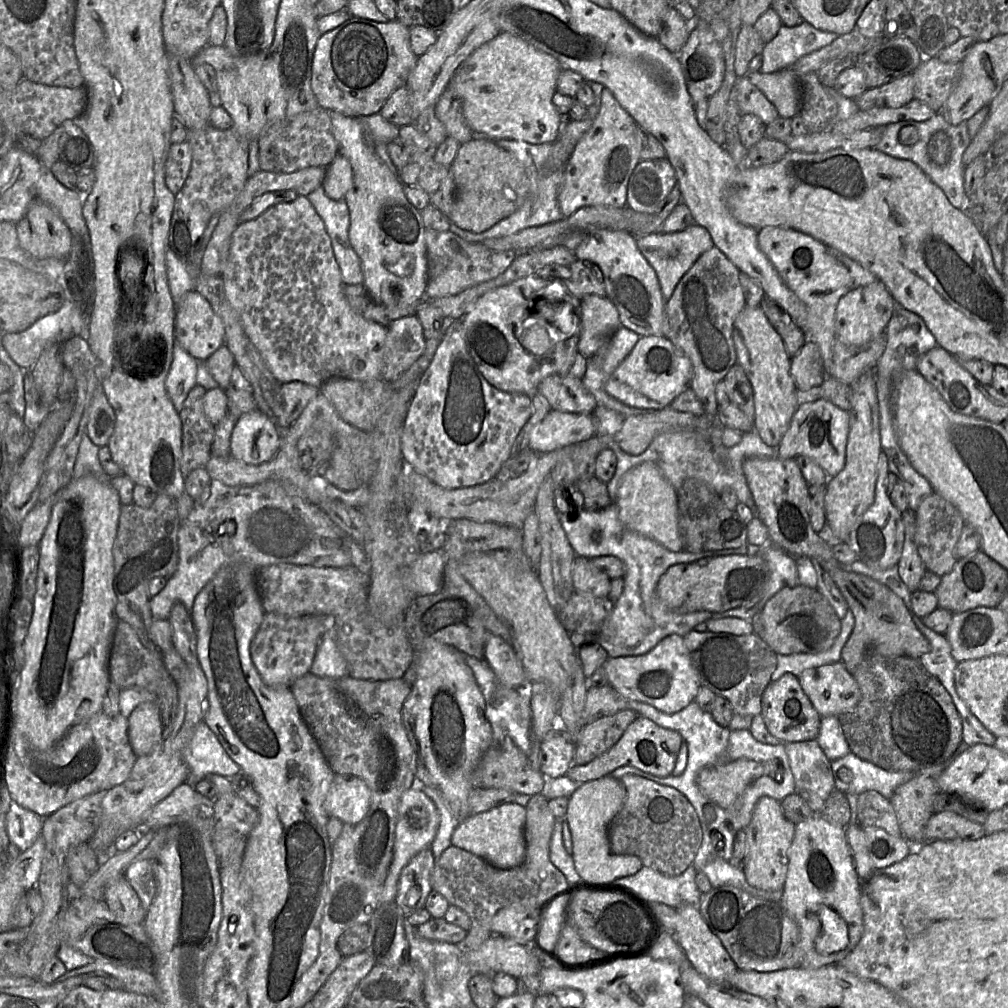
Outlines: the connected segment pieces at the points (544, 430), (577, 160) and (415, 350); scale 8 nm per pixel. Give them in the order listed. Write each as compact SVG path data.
M551 409L534 426L528 448L539 455L574 445L596 435L592 414L579 414Z
M603 88L599 112L584 136L578 141L564 166L558 204L564 217L584 206L627 206L629 178L640 161L635 132L637 123L619 104L608 88Z
M416 314L396 319L386 328L382 379L391 383L423 355L426 339Z

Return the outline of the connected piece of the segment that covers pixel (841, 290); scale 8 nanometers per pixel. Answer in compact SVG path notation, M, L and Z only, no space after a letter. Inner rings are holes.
M765 227L758 231L758 246L778 272L784 284L807 308L806 338L819 349L825 378L832 378L835 314L839 299L848 292L869 285L878 278L858 262L802 232Z

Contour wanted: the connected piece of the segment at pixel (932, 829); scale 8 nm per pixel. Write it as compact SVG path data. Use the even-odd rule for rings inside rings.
M950 811L933 813L925 827L925 840L976 840L986 833L982 824Z

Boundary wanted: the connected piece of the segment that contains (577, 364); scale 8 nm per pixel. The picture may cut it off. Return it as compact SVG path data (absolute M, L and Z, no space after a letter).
M593 294L583 297L580 304L578 355L568 375L583 379L587 359L593 357L620 327L618 310L610 299Z

